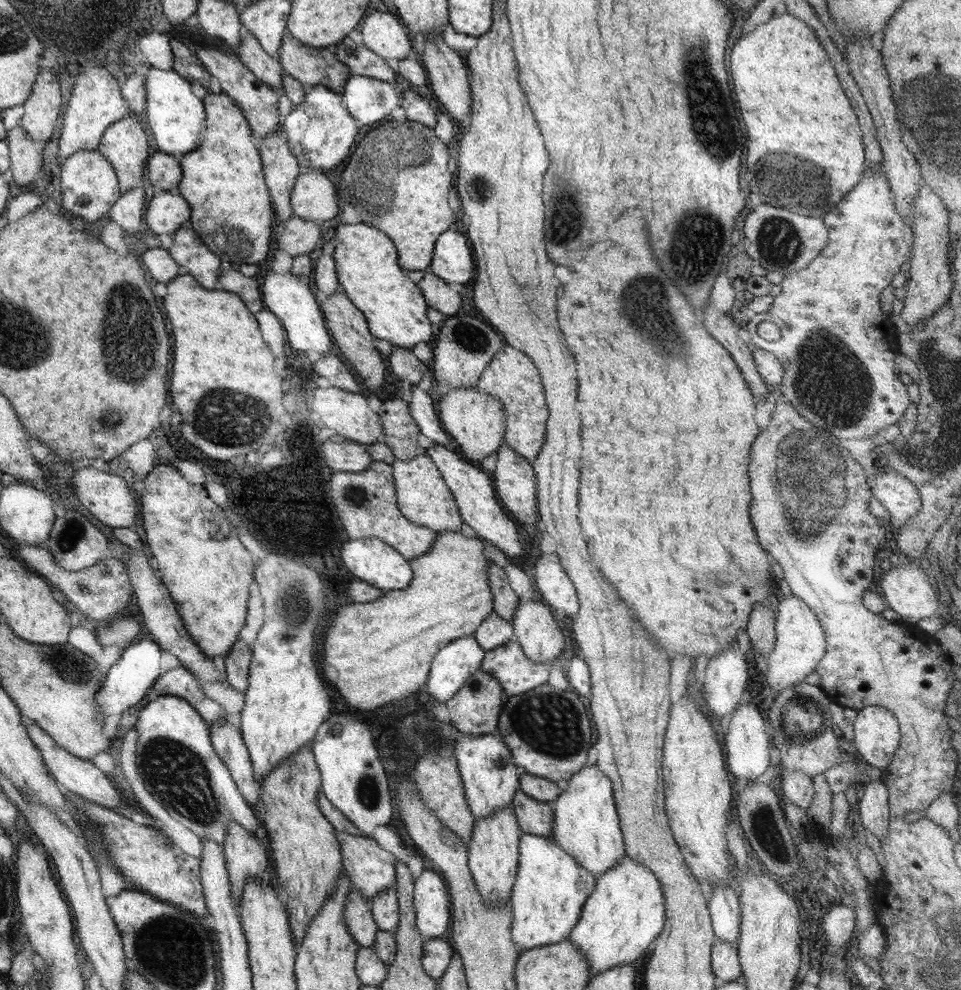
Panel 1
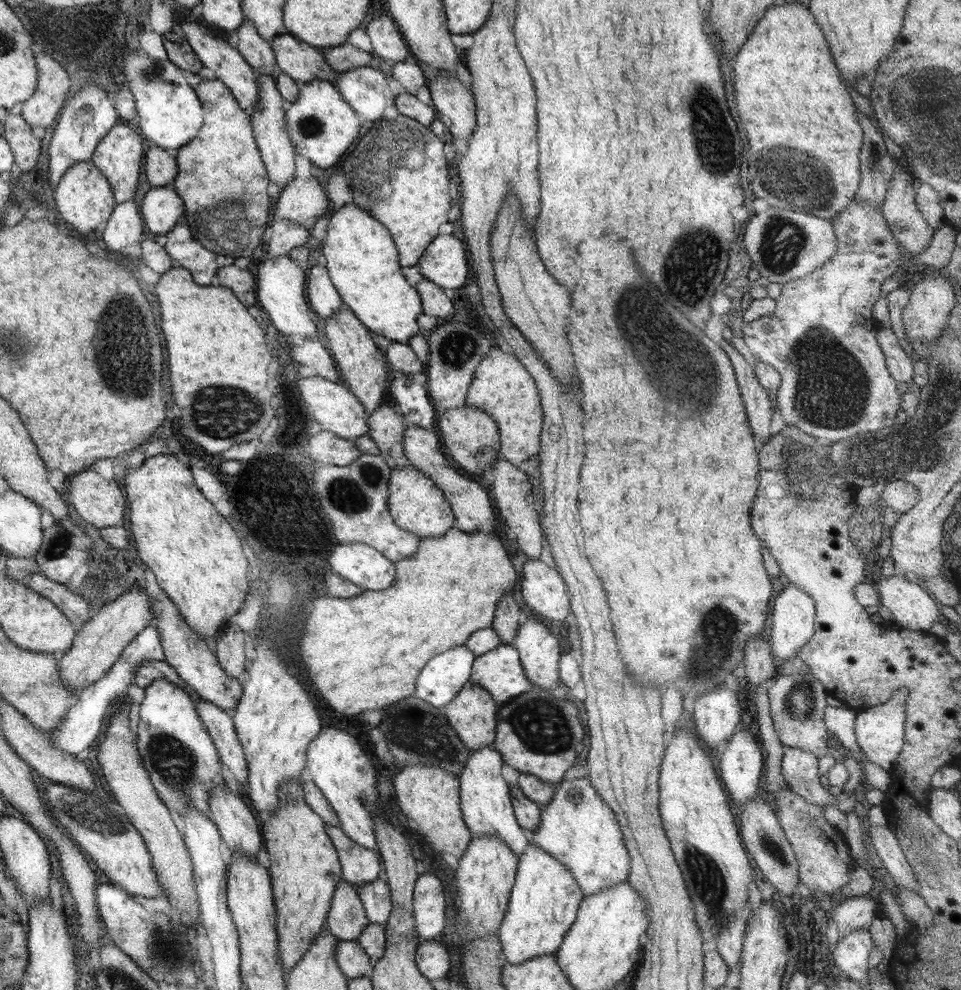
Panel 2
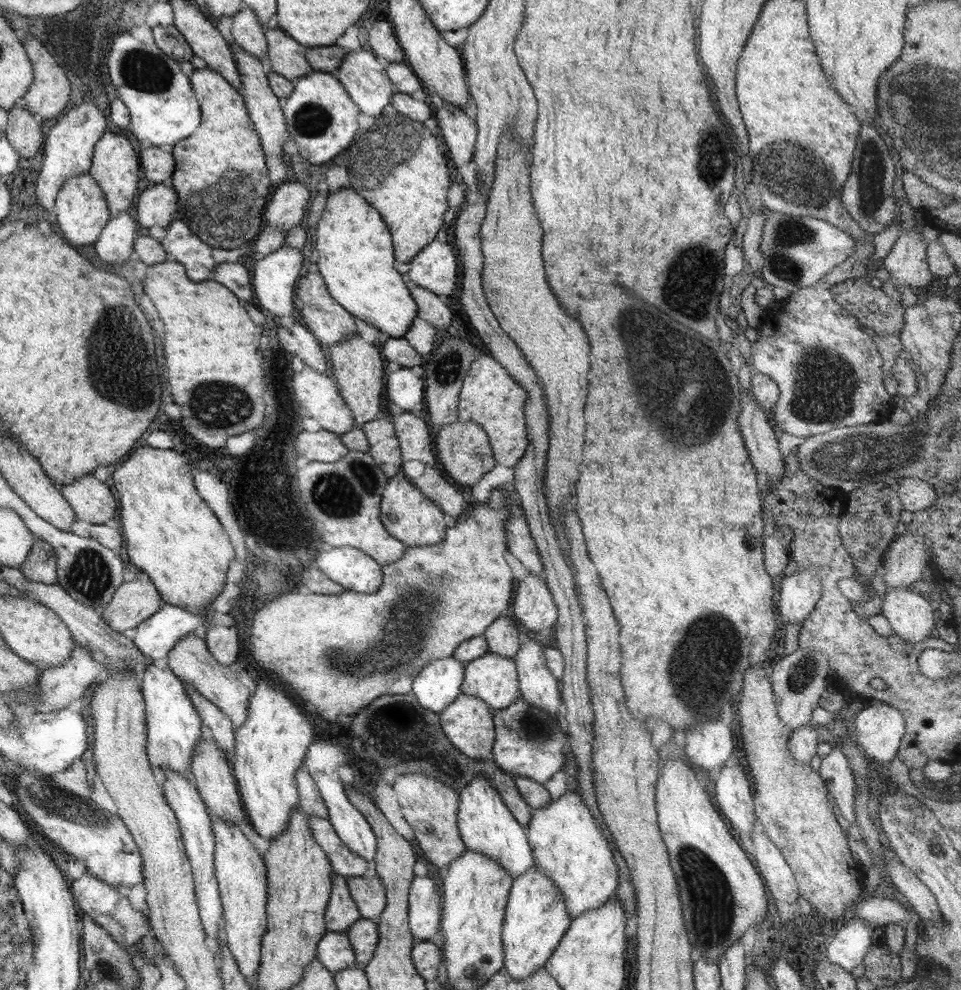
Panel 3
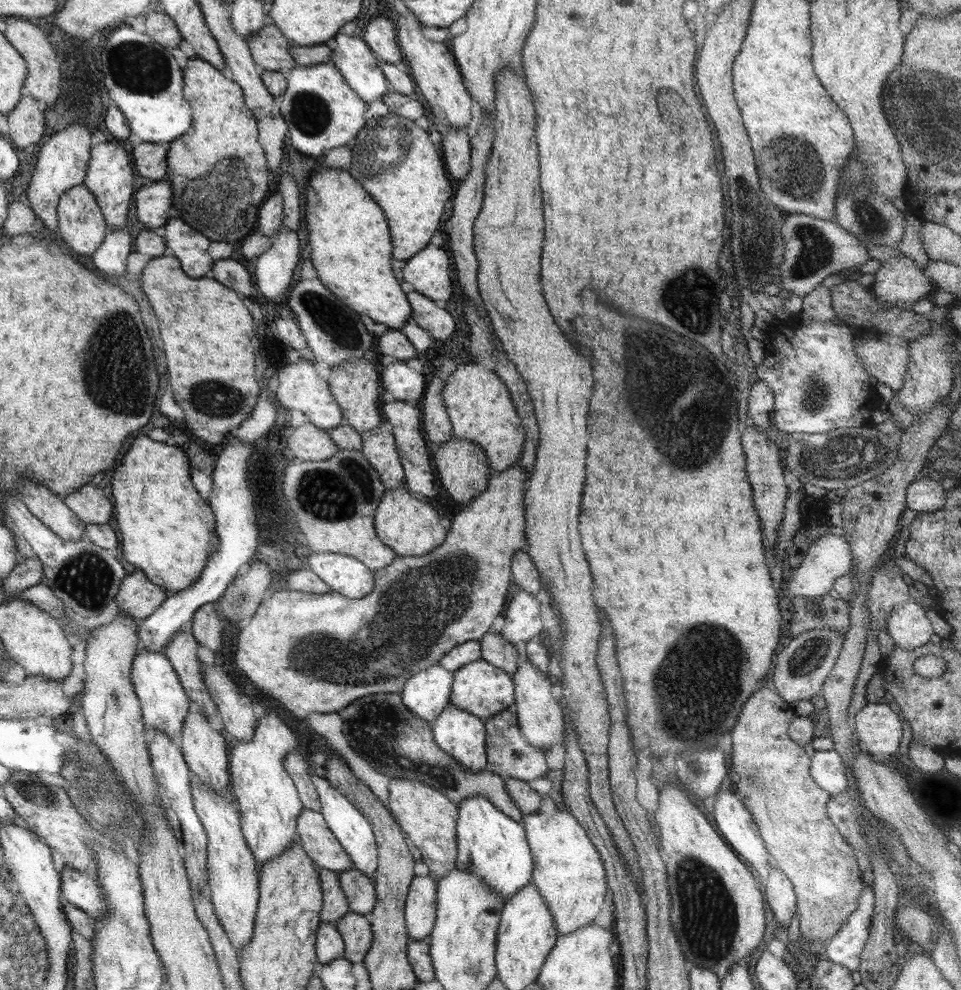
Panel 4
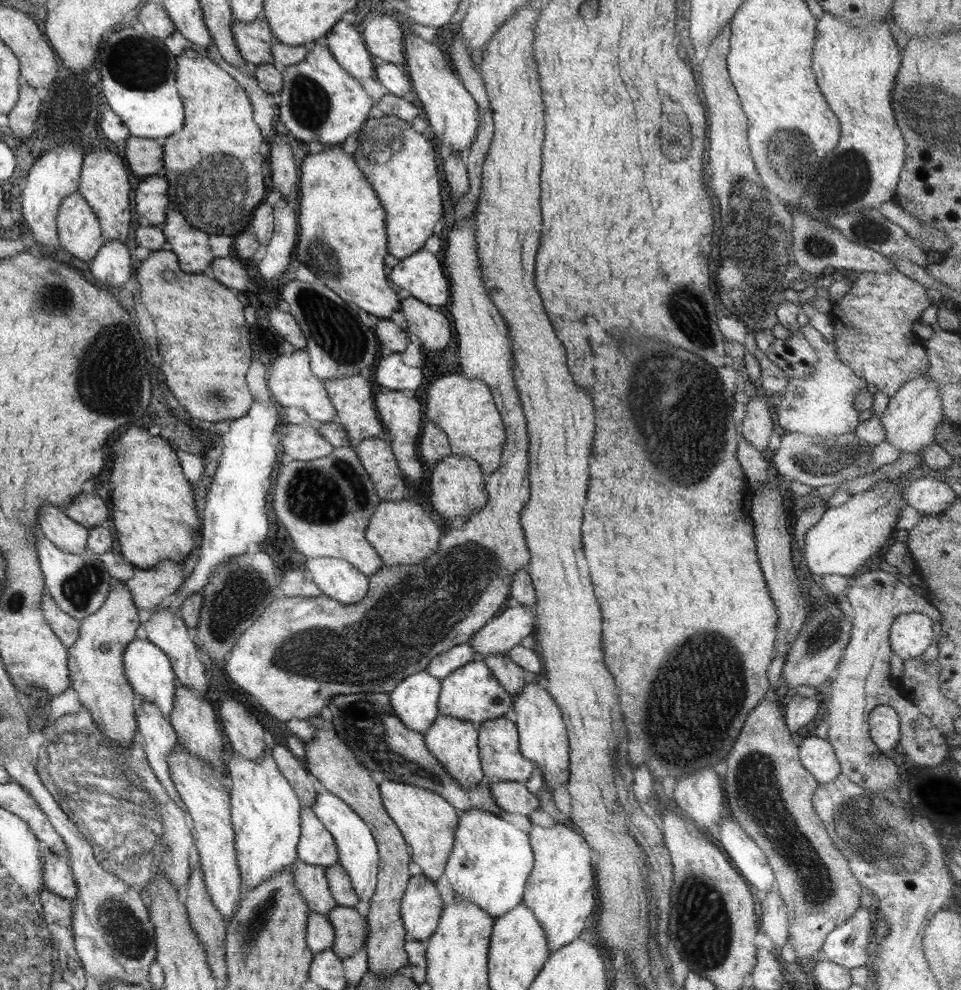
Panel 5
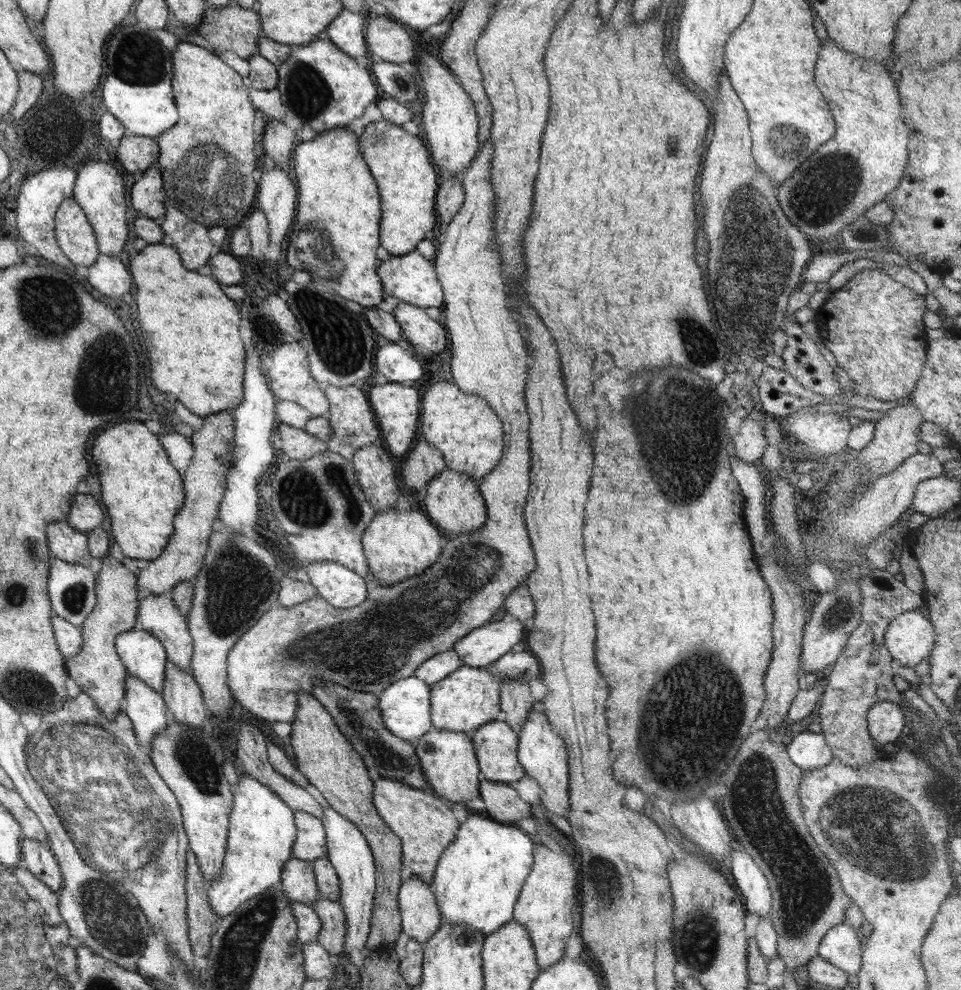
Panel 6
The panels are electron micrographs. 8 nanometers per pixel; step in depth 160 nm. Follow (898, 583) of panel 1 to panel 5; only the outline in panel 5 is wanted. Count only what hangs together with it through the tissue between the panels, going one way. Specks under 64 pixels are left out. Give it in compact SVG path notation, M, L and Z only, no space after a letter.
M920 612L897 616L889 632L891 650L903 661L924 654L934 642L932 623L929 616Z

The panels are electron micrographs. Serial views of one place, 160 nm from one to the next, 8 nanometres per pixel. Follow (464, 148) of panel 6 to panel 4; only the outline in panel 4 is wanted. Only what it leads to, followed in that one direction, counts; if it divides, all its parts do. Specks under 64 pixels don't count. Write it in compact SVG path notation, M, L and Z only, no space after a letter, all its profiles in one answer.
M410 10L406 17L400 15L396 20L397 39L410 76L426 98L426 106L432 110L434 118L443 118L447 124L456 128L467 128L472 120L472 97L466 90L464 78L460 74L453 52L446 42L435 42L422 34L423 24Z

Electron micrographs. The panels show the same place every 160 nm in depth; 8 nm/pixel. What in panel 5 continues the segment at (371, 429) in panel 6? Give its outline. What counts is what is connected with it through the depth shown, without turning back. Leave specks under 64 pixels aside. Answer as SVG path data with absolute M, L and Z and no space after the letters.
M358 373L354 376L346 376L344 378L330 378L323 381L326 392L336 409L336 416L332 422L344 427L349 440L349 446L354 449L362 440L370 437L377 437L384 428L382 422L379 421L373 396L376 389L371 385L370 375L368 373Z

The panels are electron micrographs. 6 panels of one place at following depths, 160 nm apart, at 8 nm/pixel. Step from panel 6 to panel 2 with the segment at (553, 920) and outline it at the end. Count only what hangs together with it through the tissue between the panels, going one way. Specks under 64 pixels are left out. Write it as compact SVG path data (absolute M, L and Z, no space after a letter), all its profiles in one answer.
M574 778L558 784L552 801L542 806L541 824L530 834L538 849L569 868L584 897L598 894L600 890L616 886L628 878L630 855L620 825L588 778Z

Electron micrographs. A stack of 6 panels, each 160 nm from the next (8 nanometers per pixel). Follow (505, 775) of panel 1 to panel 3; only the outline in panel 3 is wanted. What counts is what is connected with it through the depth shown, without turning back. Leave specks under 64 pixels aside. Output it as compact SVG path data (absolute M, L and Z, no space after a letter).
M476 777L459 793L457 826L466 850L485 854L497 862L513 879L522 876L534 864L534 857L527 838L527 828L510 813L488 779Z

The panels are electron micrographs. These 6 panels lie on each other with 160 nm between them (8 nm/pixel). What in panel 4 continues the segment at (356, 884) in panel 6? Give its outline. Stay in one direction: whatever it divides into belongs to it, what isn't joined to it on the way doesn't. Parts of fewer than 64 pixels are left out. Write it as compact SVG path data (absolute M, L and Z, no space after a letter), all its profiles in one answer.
M311 776L315 785L321 808L320 814L324 817L328 829L334 834L338 843L342 846L352 859L353 868L362 874L372 877L378 866L378 853L376 840L370 821L362 815L340 792L334 789L324 778Z

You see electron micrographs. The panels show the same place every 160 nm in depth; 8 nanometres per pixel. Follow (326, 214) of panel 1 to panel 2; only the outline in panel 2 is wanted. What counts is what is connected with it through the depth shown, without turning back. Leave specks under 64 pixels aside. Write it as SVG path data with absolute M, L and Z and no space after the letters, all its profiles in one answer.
M296 149L294 164L295 177L281 190L274 206L274 216L304 226L312 218L324 216L329 202L322 184L310 173L310 160Z

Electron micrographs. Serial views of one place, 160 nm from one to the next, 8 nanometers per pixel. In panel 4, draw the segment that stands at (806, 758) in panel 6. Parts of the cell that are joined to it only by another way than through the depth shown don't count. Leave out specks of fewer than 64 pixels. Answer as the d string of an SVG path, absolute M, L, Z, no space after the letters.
M835 749L815 750L811 756L810 775L831 796L838 796L848 788L846 769Z

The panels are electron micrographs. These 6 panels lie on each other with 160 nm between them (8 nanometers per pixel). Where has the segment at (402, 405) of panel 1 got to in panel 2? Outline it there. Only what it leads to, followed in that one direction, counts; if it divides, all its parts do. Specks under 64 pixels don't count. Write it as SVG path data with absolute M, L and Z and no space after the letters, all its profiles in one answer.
M380 405L368 416L368 433L380 449L380 456L388 466L406 468L410 464L403 449L404 426L402 418L392 406Z

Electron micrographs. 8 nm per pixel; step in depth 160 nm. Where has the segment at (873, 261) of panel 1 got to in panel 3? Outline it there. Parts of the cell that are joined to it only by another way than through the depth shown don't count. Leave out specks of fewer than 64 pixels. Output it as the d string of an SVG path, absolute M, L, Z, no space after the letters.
M865 233L867 236L855 244L850 258L832 268L816 284L790 294L788 299L781 302L780 310L776 308L773 315L766 313L762 316L756 329L758 338L751 343L754 371L769 376L779 386L780 398L771 412L776 426L792 436L803 436L806 439L825 434L834 428L884 423L890 421L890 415L896 407L892 404L893 396L884 386L884 363L872 336L858 323L856 317L834 302L832 291L839 282L850 278L869 280L872 269L880 266L879 262L875 266L868 266L868 258L874 254L875 245L872 241L874 234Z

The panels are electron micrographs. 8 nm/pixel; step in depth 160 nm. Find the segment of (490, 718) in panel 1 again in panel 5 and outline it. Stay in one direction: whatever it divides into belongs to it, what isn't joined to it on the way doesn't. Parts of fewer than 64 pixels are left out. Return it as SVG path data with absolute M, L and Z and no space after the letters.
M439 714L430 728L423 732L426 748L430 754L462 789L472 789L472 787L482 784L484 779L477 745L478 735L479 731L474 723L450 718L445 714Z

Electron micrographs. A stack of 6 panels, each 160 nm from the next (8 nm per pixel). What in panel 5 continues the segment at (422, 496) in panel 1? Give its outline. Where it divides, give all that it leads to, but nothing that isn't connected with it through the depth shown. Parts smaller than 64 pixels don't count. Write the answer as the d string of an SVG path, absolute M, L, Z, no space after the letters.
M384 500L370 517L365 530L366 540L387 566L414 565L432 556L439 549L444 530L430 518L420 504L410 500Z

